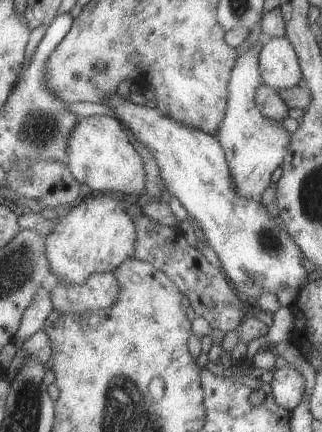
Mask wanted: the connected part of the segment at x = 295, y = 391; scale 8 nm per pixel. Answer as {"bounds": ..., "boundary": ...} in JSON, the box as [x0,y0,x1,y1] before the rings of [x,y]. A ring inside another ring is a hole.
{"bounds":[270,368,306,411],"boundary":[[[294,368],[276,369],[270,385],[273,400],[289,411],[292,411],[301,402],[306,388],[303,375]]]}

